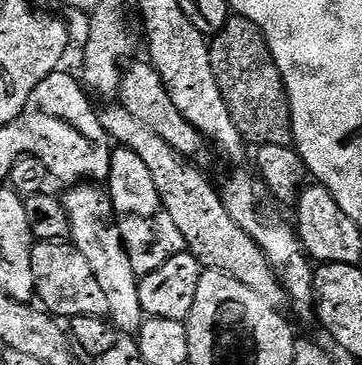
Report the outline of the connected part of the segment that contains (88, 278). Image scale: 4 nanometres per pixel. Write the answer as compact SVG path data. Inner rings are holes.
M44 239L35 242L34 248L32 249L32 273L34 274L34 289L37 298L40 300L41 306L45 310L49 311L51 315L55 317L73 317L76 315L101 315L103 317L109 316L110 310L108 309L108 297L104 294L104 289L100 289L100 281L96 281L96 273L92 273L92 265L88 265L87 258L84 257L84 253L80 253L78 248L74 246L73 242L70 241L59 241L57 239Z

